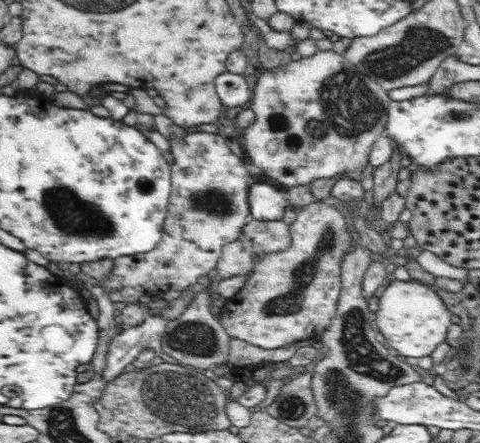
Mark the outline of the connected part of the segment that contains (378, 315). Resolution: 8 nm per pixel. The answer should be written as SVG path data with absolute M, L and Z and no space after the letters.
M389 279L379 293L379 309L372 314L372 322L388 348L396 349L399 357L425 357L445 342L451 315L441 297L430 286L415 279Z

